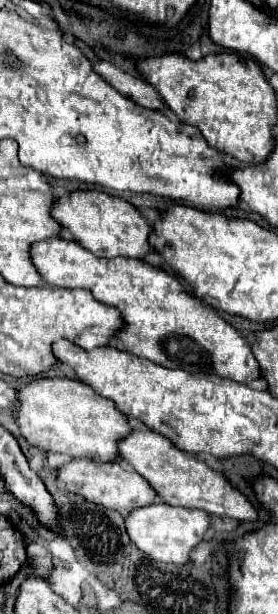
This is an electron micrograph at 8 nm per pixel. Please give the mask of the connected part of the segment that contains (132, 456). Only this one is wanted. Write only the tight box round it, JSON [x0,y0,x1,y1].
[116,429,256,521]

